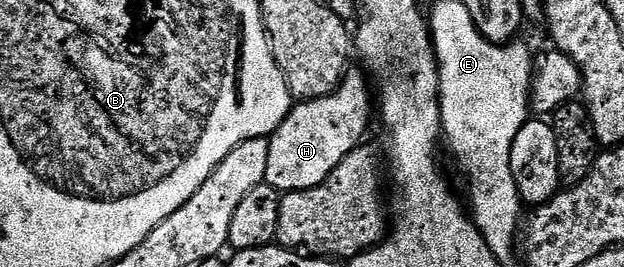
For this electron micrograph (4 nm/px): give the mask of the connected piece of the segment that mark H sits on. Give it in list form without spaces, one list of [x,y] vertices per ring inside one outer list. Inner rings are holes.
[[[344,73],[330,94],[324,95],[323,98],[300,101],[287,111],[286,117],[275,127],[267,142],[267,169],[272,189],[276,192],[290,192],[318,186],[331,173],[335,163],[342,160],[343,155],[356,145],[355,125],[362,120],[363,113],[367,110],[368,79],[364,78],[359,74]]]

